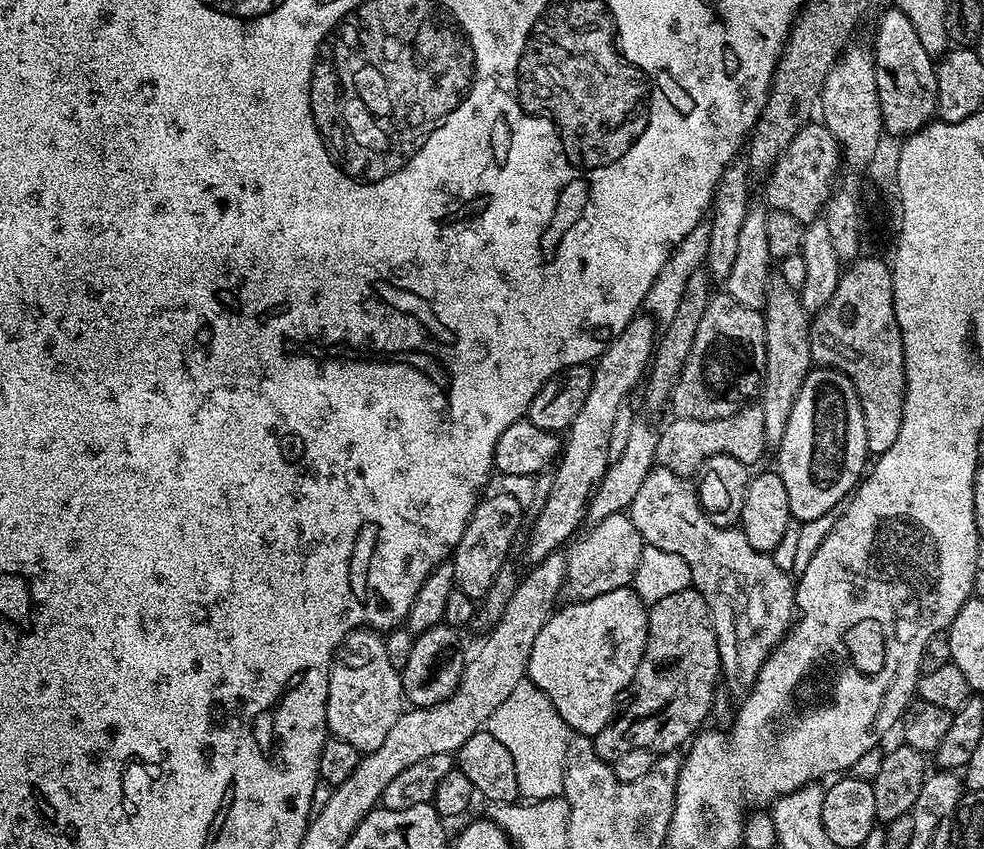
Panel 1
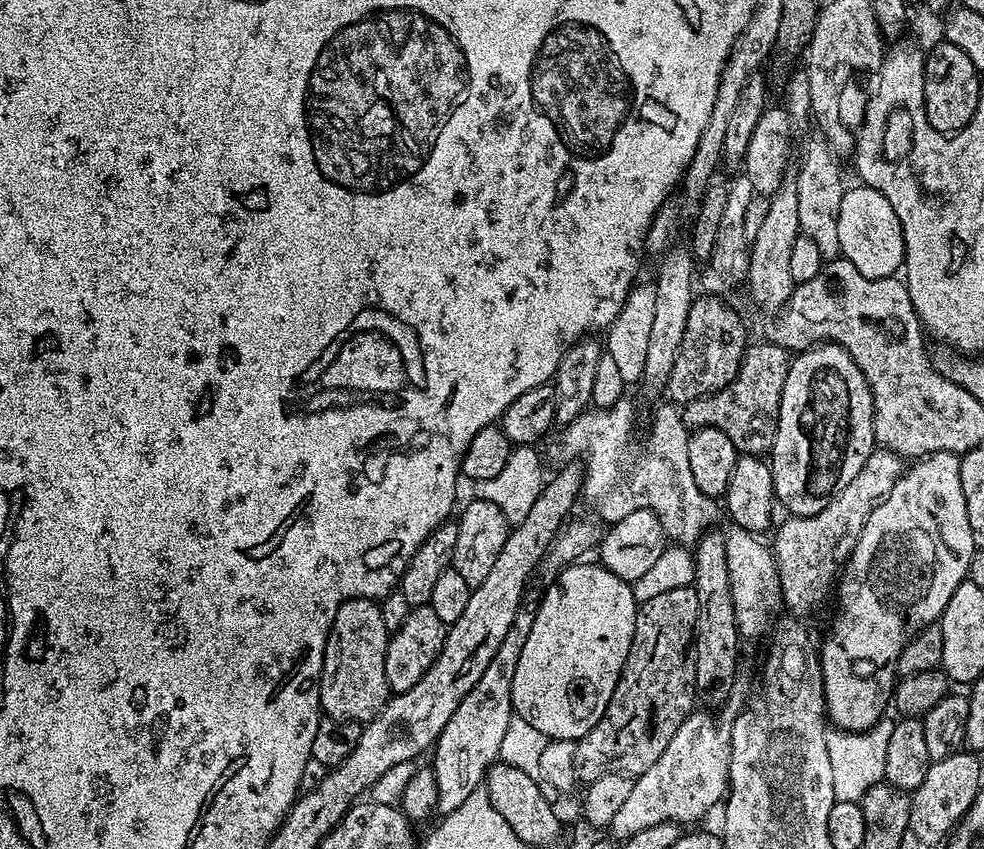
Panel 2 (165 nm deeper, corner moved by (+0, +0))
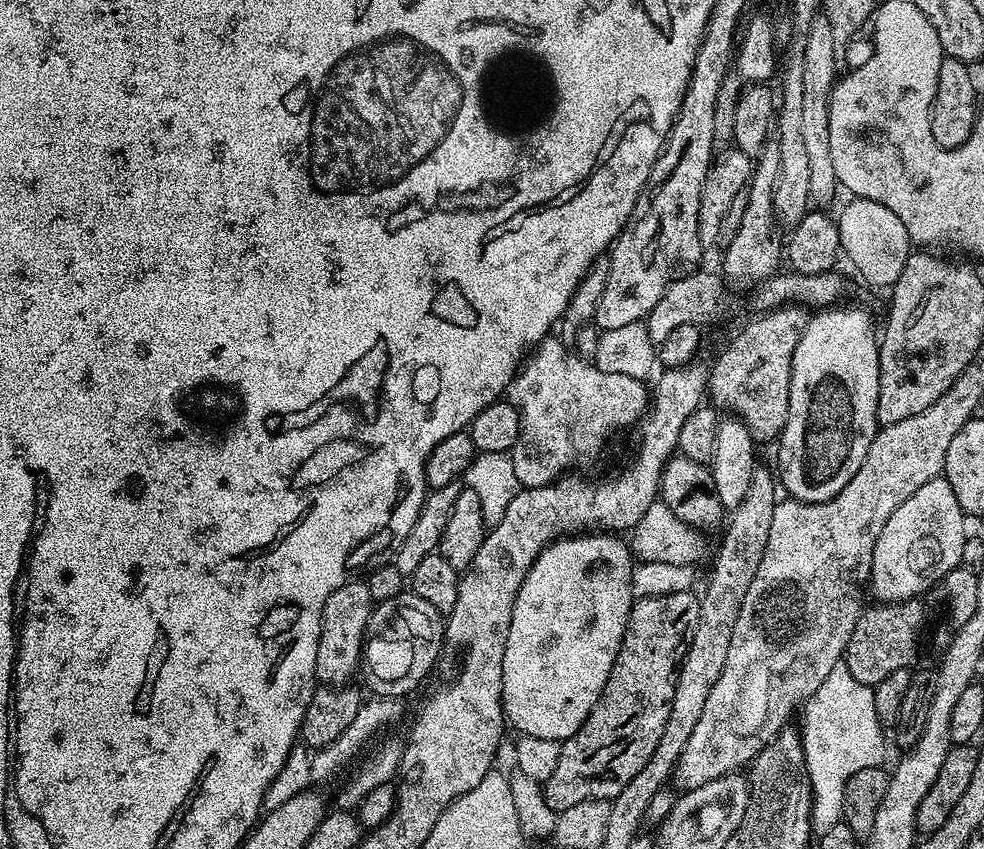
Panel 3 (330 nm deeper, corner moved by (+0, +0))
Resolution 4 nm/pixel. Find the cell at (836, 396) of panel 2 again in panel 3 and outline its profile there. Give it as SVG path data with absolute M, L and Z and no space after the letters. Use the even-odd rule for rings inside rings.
M833 306L820 311L809 319L806 330L794 350L792 359L792 369L790 370L790 410L786 418L786 426L781 430L778 437L780 449L776 452L776 464L780 467L778 470L778 480L789 497L794 500L801 500L807 504L817 504L818 502L827 502L834 498L858 474L858 466L866 458L866 450L870 450L870 442L876 436L878 425L876 422L876 411L878 410L878 386L880 385L880 346L878 343L877 329L872 329L872 320L868 317L868 312L864 308L844 308L845 306Z

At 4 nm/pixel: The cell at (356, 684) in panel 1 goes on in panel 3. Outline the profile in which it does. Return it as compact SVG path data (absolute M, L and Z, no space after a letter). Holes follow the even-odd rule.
M360 578L349 579L330 598L322 610L322 626L318 638L318 658L316 659L316 678L324 686L344 686L352 675L357 675L362 664L362 653L366 643L368 623L372 617L374 601L370 598L367 583Z

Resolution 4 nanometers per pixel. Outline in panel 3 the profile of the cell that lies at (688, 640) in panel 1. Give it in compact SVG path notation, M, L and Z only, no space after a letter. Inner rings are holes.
M695 591L662 594L658 598L639 598L633 603L624 641L594 710L590 710L580 729L561 743L558 766L554 774L543 781L546 806L550 806L550 810L559 814L570 810L570 806L578 806L578 802L611 801L612 797L620 793L622 786L626 786L626 782L630 782L630 778L634 778L634 774L638 774L638 770L650 762L650 754L654 754L654 746L658 746L658 738L662 738L666 730L666 718L670 718L676 674L694 634L699 609L700 601Z

